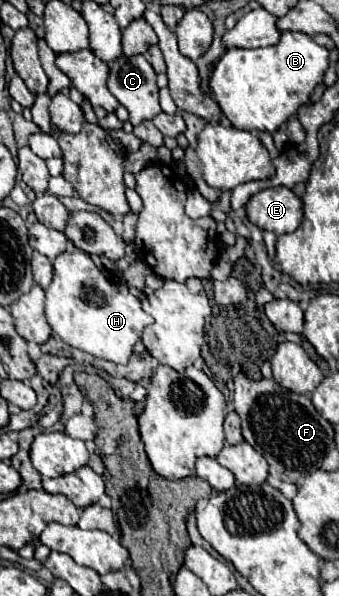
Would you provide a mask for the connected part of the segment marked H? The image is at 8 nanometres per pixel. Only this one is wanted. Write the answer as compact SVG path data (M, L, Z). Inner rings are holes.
M83 251L61 253L53 261L53 269L55 277L45 291L45 315L51 329L71 347L111 363L127 363L143 329L153 323L153 319L141 309L141 303L129 293L127 283L117 275L97 269L93 259ZM85 287L97 291L101 299L81 299Z

